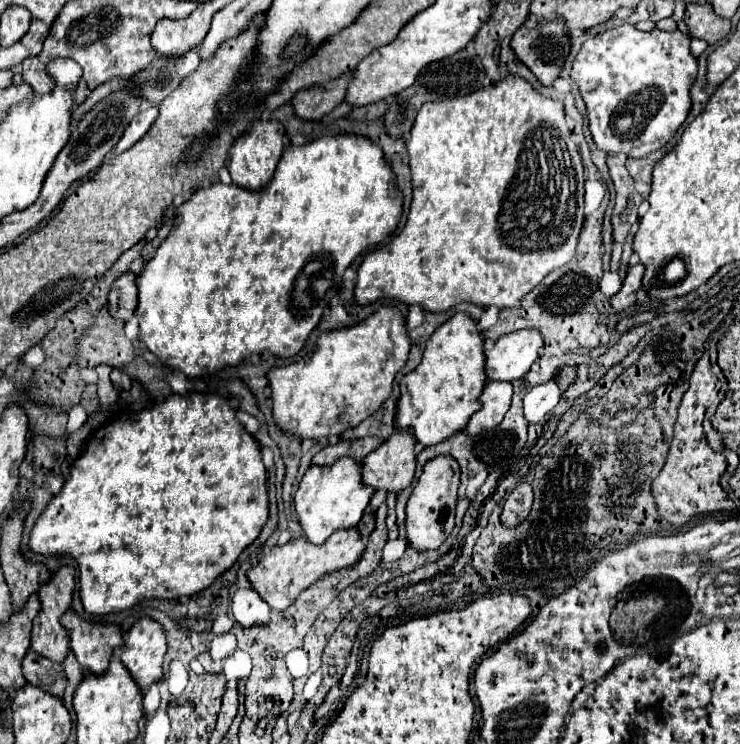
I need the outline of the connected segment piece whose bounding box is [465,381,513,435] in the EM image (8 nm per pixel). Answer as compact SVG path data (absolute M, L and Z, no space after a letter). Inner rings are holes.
M487 381L485 389L479 397L481 409L471 415L465 431L469 435L479 435L479 433L485 433L485 431L493 431L503 421L509 405L511 405L511 395L513 395L511 383Z

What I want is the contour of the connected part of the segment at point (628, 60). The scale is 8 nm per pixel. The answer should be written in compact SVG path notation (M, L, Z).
M621 25L589 37L581 45L569 75L585 101L597 149L639 159L663 149L673 139L689 115L689 87L697 75L689 43L691 37L679 31L639 31L633 25Z

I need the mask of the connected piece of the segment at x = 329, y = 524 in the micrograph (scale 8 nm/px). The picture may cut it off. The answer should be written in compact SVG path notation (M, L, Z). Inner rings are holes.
M343 457L329 467L311 465L305 471L299 483L299 489L293 495L293 503L295 503L295 511L297 511L303 535L313 545L321 545L335 531L355 527L361 521L371 495L373 495L373 489L367 489L361 483L361 467L351 457Z

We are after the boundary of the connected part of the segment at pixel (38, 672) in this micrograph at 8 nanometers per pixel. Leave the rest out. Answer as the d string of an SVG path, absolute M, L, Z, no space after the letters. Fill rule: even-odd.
M33 651L27 653L27 657L23 659L23 675L27 679L27 683L55 695L55 697L63 697L65 687L67 687L67 679L65 679L65 671L61 663L53 663Z

